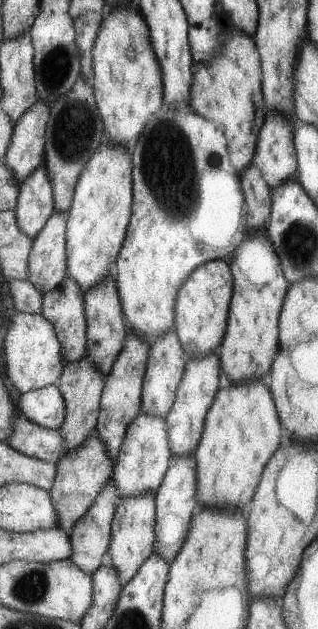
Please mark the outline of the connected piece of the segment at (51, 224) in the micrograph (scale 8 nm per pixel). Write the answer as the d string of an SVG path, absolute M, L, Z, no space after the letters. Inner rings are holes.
M53 210L32 243L26 280L41 295L65 279L65 223L67 214Z

